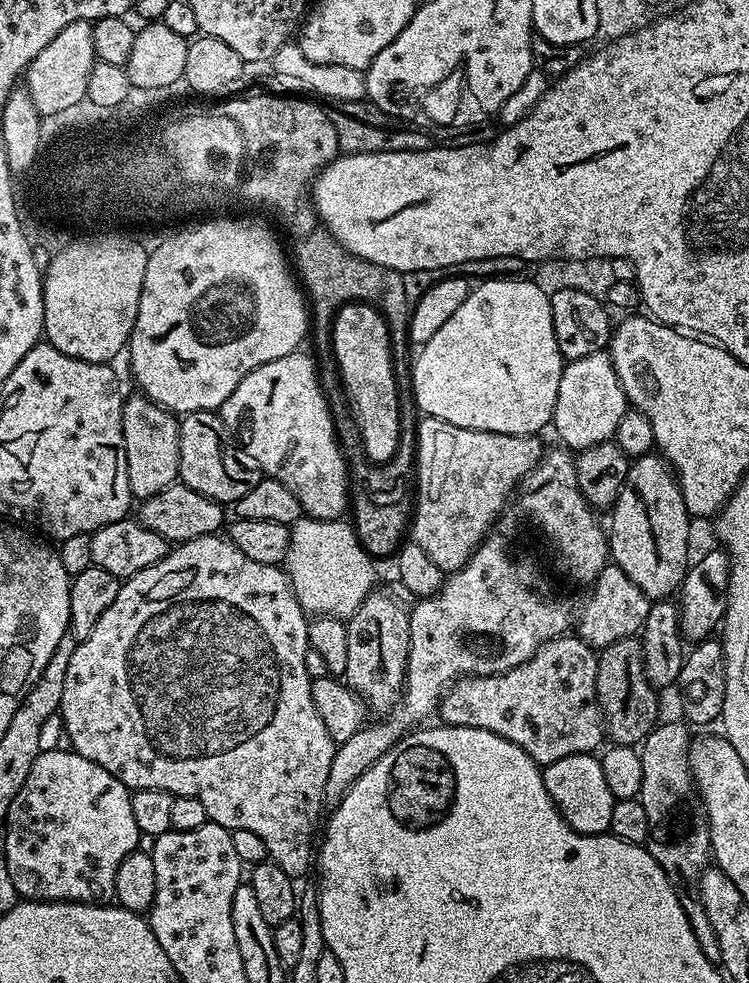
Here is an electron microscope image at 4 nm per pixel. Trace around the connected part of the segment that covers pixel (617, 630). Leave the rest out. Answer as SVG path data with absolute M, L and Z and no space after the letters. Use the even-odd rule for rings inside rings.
M611 562L605 564L588 594L588 601L585 602L580 616L578 612L578 635L597 650L627 636L636 636L643 629L646 614L650 614L653 605L653 601L642 594L642 590L638 590L638 586L630 582L630 578L626 578L624 571Z

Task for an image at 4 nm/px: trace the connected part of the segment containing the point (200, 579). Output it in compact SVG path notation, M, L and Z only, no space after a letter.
M224 534L199 536L177 543L161 560L154 562L154 566L146 566L146 570L127 577L120 585L118 598L114 598L102 618L98 618L94 630L90 630L90 638L77 643L70 666L66 666L66 686L62 690L58 713L64 719L64 734L71 751L82 754L82 758L90 758L90 762L102 766L102 770L110 770L110 774L129 790L166 790L175 797L198 798L211 823L229 830L241 828L258 834L258 838L266 842L271 863L290 877L306 875L314 864L312 835L320 820L320 808L325 807L326 774L330 774L330 762L334 762L336 753L336 744L330 734L326 734L318 710L314 710L313 677L306 670L306 654L310 650L308 622L309 617L301 608L283 567L246 558L246 554L242 554L242 550Z

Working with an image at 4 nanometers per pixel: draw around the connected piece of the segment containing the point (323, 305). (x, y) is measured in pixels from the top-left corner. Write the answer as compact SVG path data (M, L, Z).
M327 231L312 232L301 239L304 245L302 254L303 273L299 276L302 281L303 291L310 301L310 328L316 332L316 352L314 359L318 365L318 375L320 377L320 386L325 393L332 394L335 388L338 388L338 371L336 358L330 354L330 337L332 334L332 323L344 304L350 304L353 301L370 302L384 316L388 324L389 338L392 348L392 362L400 360L400 381L396 383L397 390L404 388L404 421L400 423L400 441L398 442L397 452L392 460L384 464L374 464L369 462L364 453L356 450L353 456L350 456L350 516L354 521L356 537L359 538L361 546L367 550L369 556L379 558L379 556L391 557L399 549L406 536L406 529L410 524L410 517L414 512L414 461L416 459L416 433L418 431L418 409L416 406L416 395L412 392L412 370L410 367L410 352L408 348L410 341L408 339L408 323L412 317L414 305L406 302L405 287L401 273L378 266L374 262L366 262L354 254L346 251L342 245L337 244Z

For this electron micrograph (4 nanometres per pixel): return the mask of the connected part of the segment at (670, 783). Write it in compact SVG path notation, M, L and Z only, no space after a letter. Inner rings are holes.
M657 723L650 735L639 745L638 751L642 758L642 790L638 799L650 822L647 850L656 859L658 866L662 866L668 881L676 888L682 910L686 910L690 926L698 938L698 946L702 946L708 960L716 962L720 958L718 938L706 918L706 910L700 901L700 889L693 880L710 864L710 826L704 809L704 799L700 797L696 784L692 781L689 764L690 728L687 723L679 723Z

